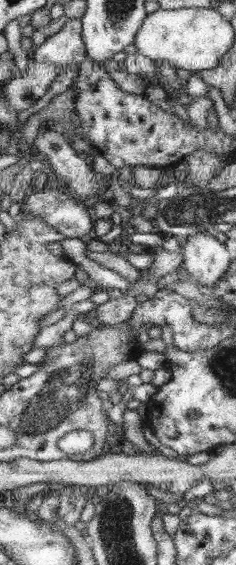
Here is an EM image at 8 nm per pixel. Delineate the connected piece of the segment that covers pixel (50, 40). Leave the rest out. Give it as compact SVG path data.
M69 19L56 35L48 36L40 47L33 48L30 54L31 61L55 63L62 71L69 65L78 67L82 62L90 61L81 29L81 19Z

